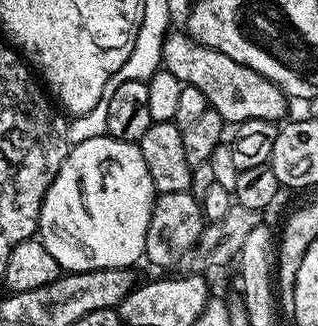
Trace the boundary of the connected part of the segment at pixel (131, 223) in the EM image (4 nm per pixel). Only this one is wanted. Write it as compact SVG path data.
M109 135L89 138L68 151L61 170L43 199L37 238L64 273L102 268L131 268L145 256L145 240L157 193L145 154L138 143Z

